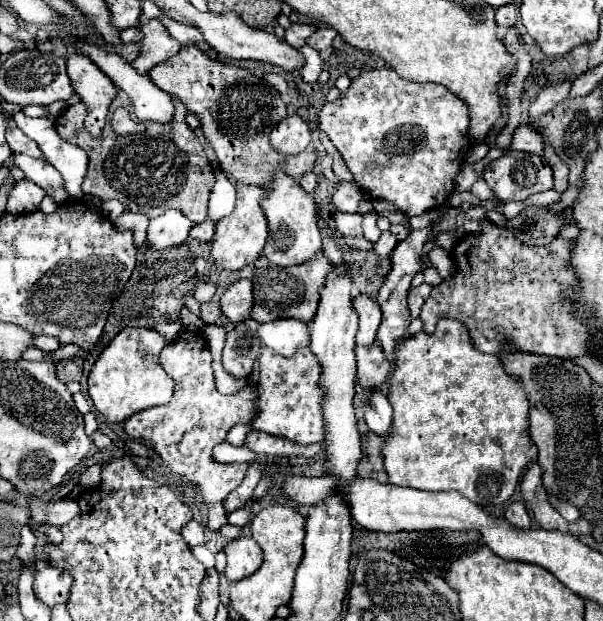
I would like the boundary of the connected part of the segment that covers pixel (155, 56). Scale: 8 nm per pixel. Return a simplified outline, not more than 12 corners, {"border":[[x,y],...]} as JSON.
{"border":[[159,19],[141,27],[141,51],[131,63],[145,75],[153,65],[173,57],[179,41]]}

